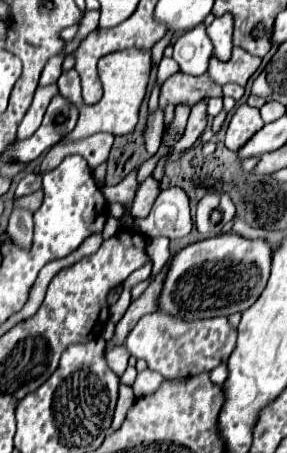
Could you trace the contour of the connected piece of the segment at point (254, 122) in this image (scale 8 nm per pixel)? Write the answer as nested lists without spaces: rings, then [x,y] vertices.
[[[242,103],[236,107],[230,123],[228,123],[228,131],[226,131],[226,147],[236,151],[240,149],[258,129],[262,129],[264,121],[260,117],[260,111],[256,107],[250,107],[248,103]]]

